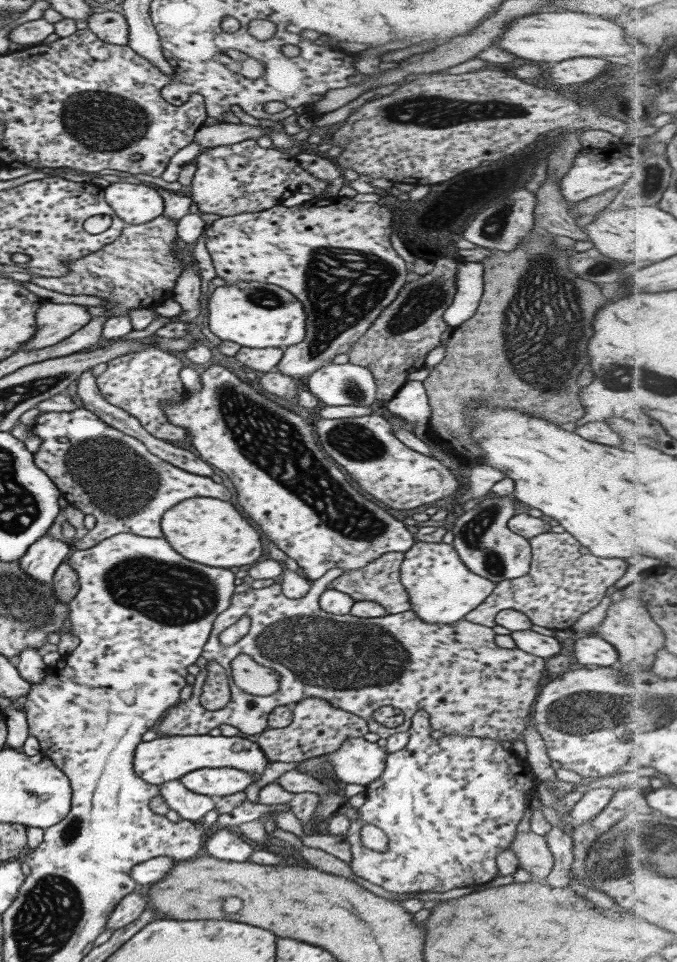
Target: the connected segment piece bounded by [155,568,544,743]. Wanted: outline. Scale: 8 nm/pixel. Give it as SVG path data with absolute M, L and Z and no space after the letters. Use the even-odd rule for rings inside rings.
M341 568L326 570L323 576L311 582L305 596L293 599L283 596L279 581L272 585L253 589L248 587L244 592L235 593L231 597L227 610L216 615L211 623L211 633L203 645L199 658L194 662L199 667L198 675L194 676L192 691L187 701L181 701L169 708L165 717L155 725L159 736L207 734L211 728L220 724L233 726L243 734L259 734L267 728L266 720L273 708L281 705L294 704L307 697L322 698L332 707L362 718L369 732L375 732L379 738L386 739L396 732L409 728L414 712L424 710L432 730L440 730L444 735L475 736L491 740L522 740L522 732L526 720L530 716L532 704L537 696L541 672L544 669L544 658L527 654L517 647L500 648L493 643L491 627L467 622L464 618L451 624L427 624L415 617L411 609L399 614L385 614L375 618L359 618L349 614L333 615L323 612L318 605L318 598L325 586L341 575ZM241 616L249 618L249 630L233 645L221 647L217 641L219 635L227 627L235 624ZM238 654L249 655L257 664L272 668L279 675L278 690L269 696L253 696L243 692L232 681L230 662ZM207 662L218 662L226 672L230 699L223 708L215 711L203 709L199 704L199 695L207 674ZM381 706L392 706L401 710L404 721L393 728L387 728L371 718L371 714Z

